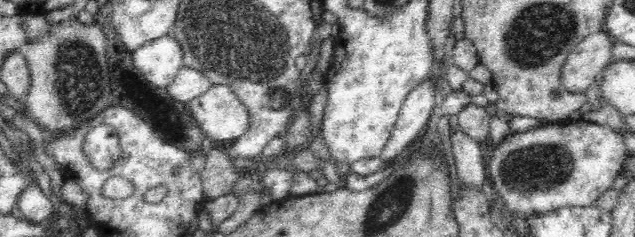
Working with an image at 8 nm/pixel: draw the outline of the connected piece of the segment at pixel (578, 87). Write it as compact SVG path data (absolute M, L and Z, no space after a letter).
M605 30L586 36L567 56L560 72L565 91L585 93L599 72L611 62L613 38Z

